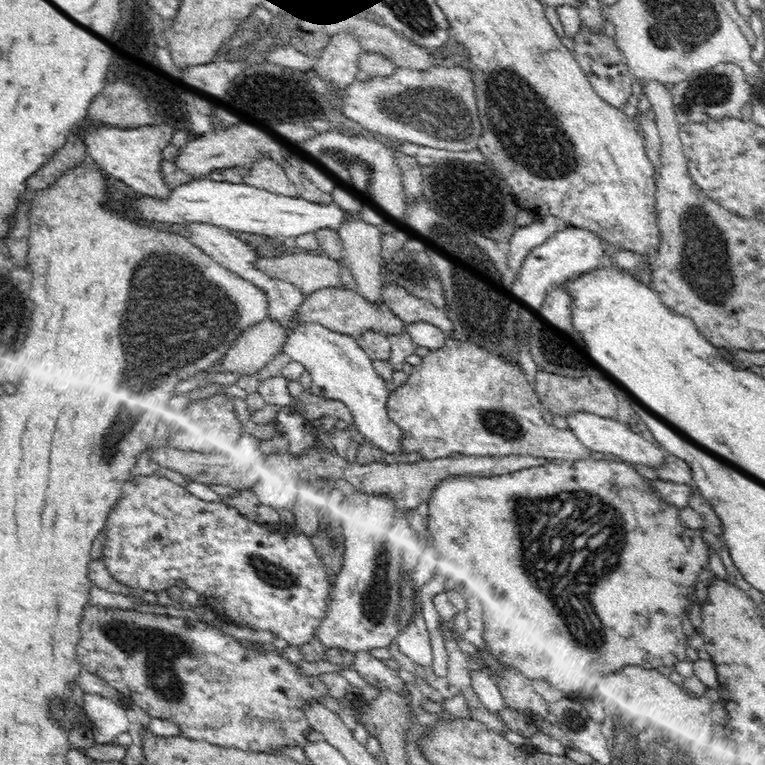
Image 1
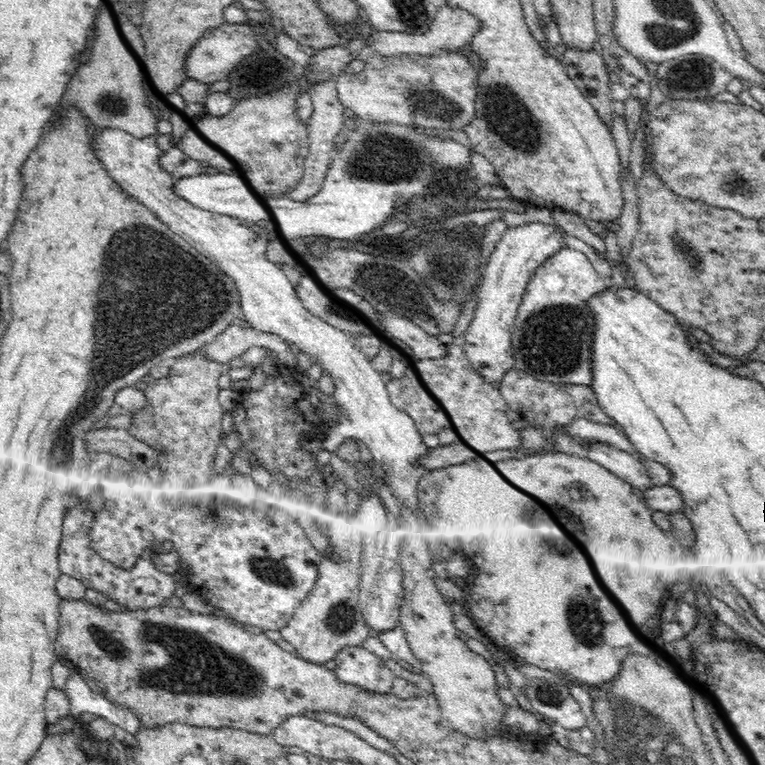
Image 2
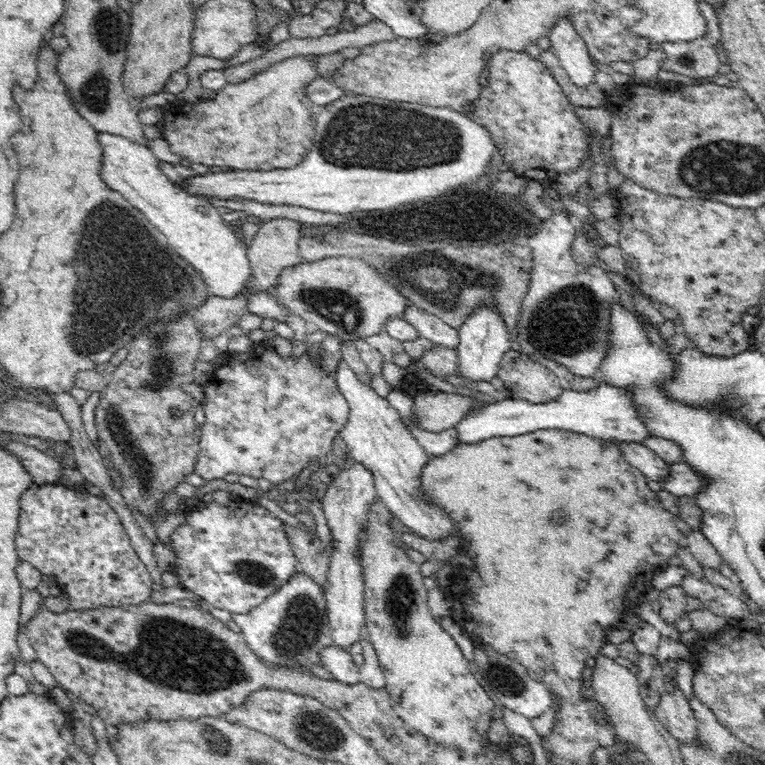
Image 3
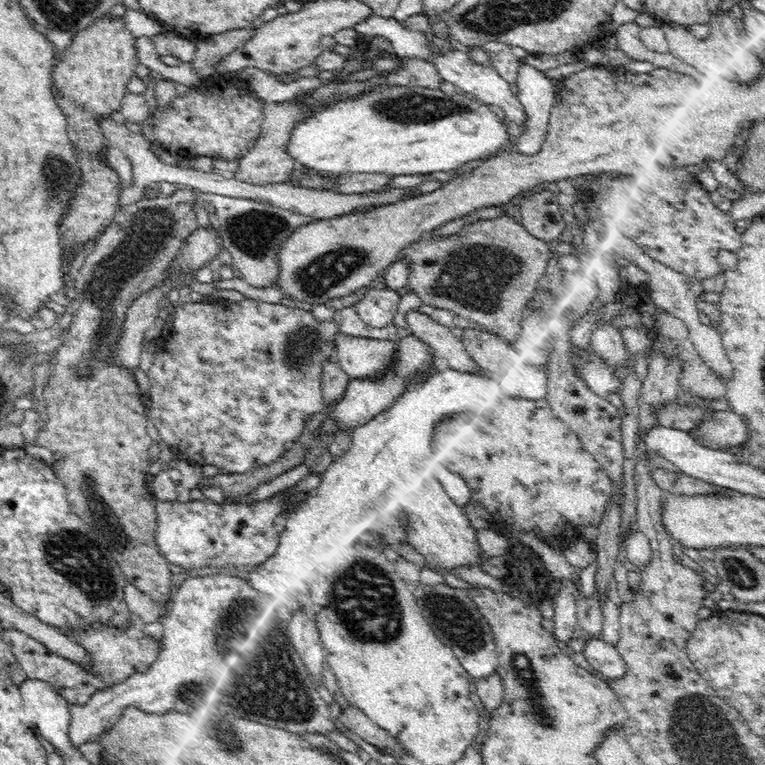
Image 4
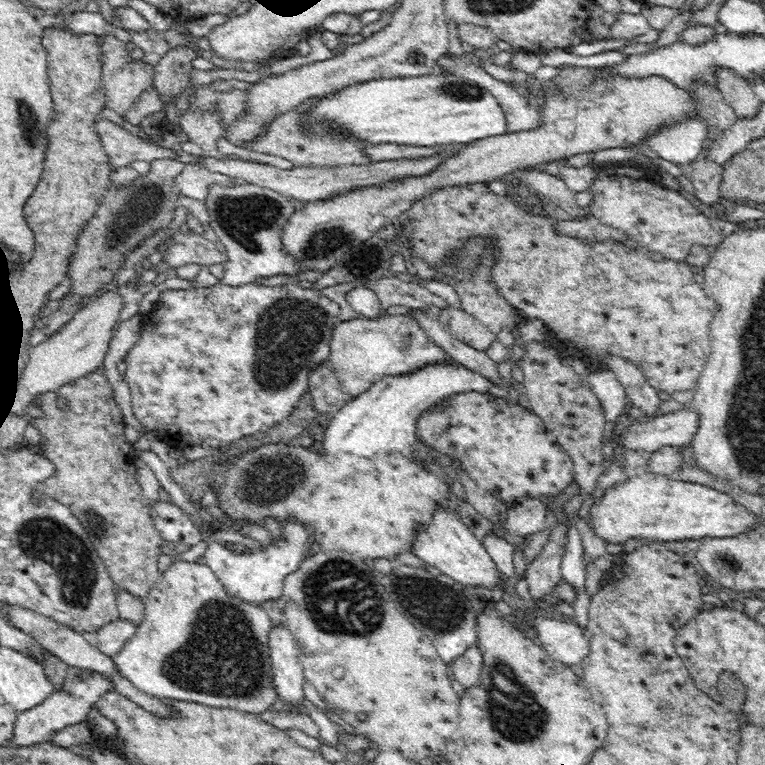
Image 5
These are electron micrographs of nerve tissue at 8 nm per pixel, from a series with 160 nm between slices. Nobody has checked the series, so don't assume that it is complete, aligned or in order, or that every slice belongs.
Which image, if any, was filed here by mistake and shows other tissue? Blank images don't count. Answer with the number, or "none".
none

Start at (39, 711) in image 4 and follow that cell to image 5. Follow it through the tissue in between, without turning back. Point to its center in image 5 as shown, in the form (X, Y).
(22, 682)

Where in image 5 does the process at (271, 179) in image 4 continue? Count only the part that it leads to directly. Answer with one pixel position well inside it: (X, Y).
(419, 35)

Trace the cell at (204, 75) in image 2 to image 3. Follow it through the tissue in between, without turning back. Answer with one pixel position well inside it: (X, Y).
(237, 19)

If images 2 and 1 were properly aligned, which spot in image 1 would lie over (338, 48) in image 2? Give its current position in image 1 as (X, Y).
(335, 53)

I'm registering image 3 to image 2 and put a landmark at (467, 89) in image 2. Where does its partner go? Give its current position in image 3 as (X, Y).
(475, 87)

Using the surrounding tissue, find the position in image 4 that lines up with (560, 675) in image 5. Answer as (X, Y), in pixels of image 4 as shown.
(563, 671)

